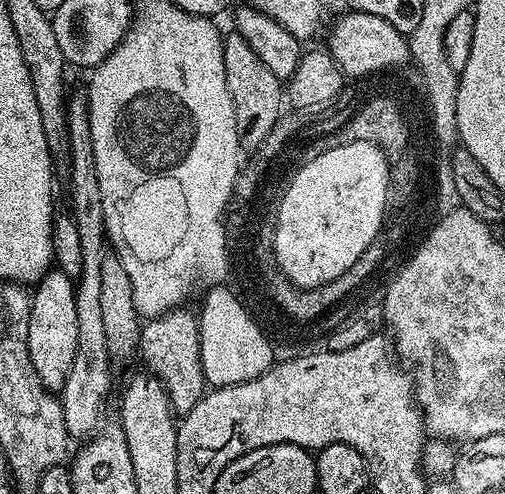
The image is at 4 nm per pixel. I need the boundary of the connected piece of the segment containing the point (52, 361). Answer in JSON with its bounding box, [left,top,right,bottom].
[28,270,80,394]

